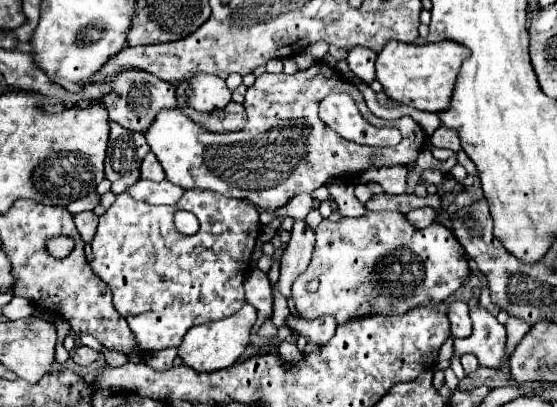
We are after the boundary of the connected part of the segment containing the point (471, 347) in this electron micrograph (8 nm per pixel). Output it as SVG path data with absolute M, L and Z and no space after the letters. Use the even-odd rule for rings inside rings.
M484 307L470 309L474 333L466 339L454 339L454 357L450 360L450 368L459 380L465 376L460 357L466 353L474 353L480 365L490 369L500 369L506 349L506 327L496 321Z

